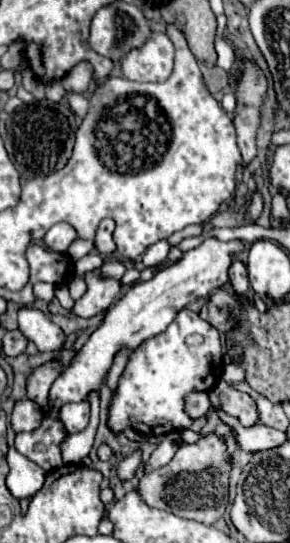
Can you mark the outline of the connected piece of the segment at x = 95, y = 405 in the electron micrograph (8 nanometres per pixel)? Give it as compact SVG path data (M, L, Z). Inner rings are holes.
M101 392L91 394L91 398L89 398L91 420L89 420L87 428L83 432L67 436L67 440L63 442L61 450L63 450L63 462L65 464L79 464L91 452L93 438L95 438L95 432L99 426L99 398L101 398Z

